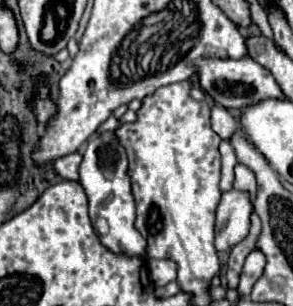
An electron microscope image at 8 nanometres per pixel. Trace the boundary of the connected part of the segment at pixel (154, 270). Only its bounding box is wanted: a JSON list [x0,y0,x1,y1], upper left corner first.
[147,259,177,287]

